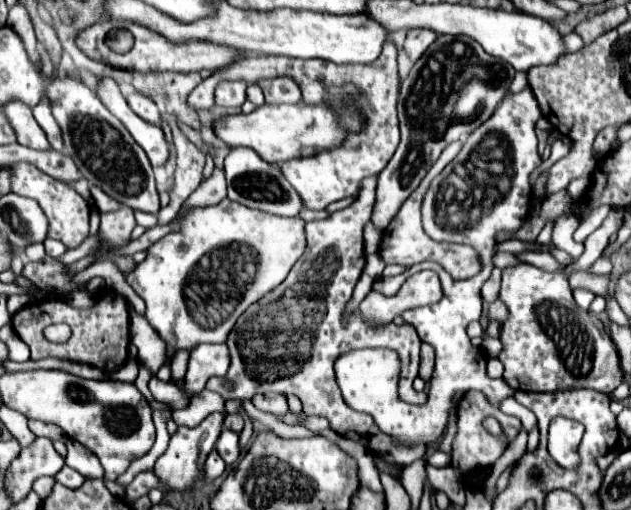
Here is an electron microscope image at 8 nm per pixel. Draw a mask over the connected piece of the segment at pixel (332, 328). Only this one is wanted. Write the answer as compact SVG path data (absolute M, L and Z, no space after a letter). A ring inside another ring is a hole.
M377 176L367 177L361 183L357 199L343 211L335 211L323 221L311 221L305 225L307 249L301 261L291 269L287 279L271 293L253 303L235 323L235 329L227 337L231 353L231 367L227 379L235 383L233 391L223 387L223 379L209 379L209 391L217 391L225 401L247 401L255 393L283 393L297 395L303 403L305 415L323 415L329 419L331 429L341 437L367 443L369 451L375 451L389 463L409 465L421 459L427 451L425 443L393 443L389 435L381 435L373 417L353 411L341 395L335 381L333 363L339 355L361 347L391 347L401 357L401 399L409 399L413 405L421 405L427 399L425 391L413 389L413 379L419 373L421 339L413 325L383 325L367 327L363 317L355 311L345 321L345 307L353 297L355 283L363 271L363 227L371 219L376 200ZM383 439L383 445L373 445Z

